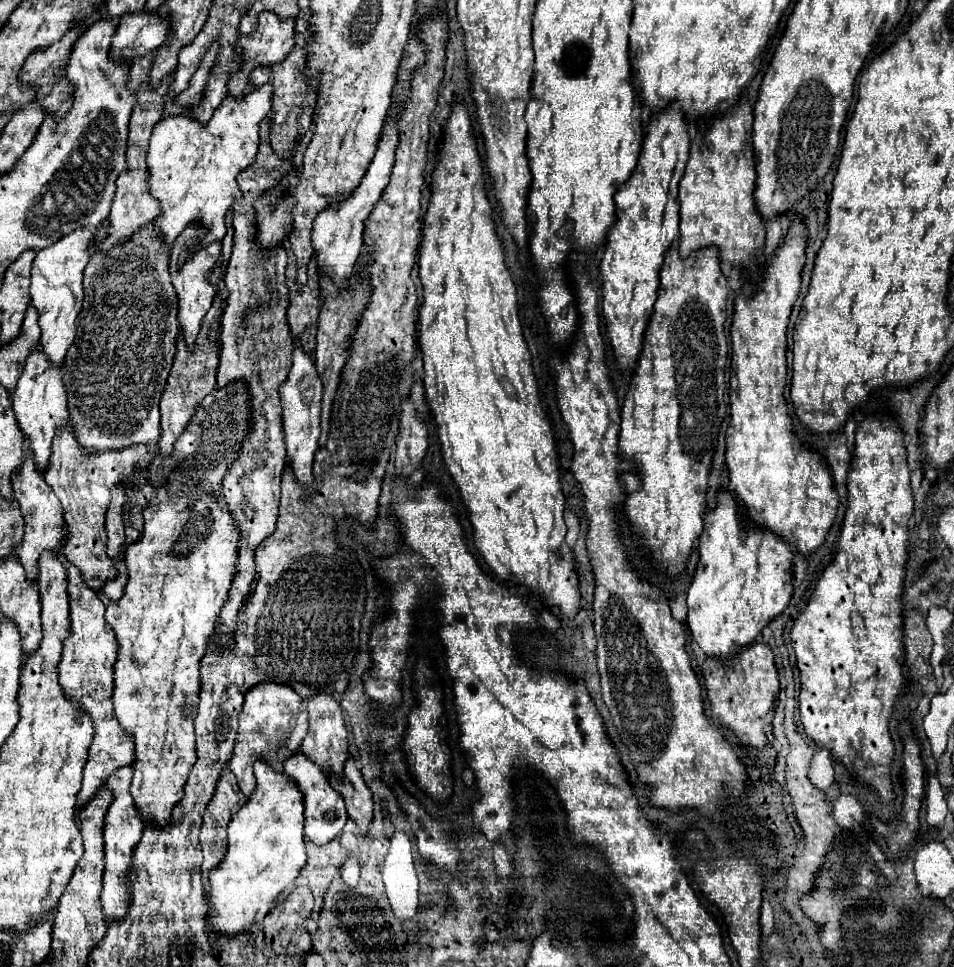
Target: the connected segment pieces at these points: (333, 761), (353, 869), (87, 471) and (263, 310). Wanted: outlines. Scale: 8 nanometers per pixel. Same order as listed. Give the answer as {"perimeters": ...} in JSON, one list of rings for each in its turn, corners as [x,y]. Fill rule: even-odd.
{"perimeters":[[[[320,694],[320,696],[312,696],[308,698],[308,734],[300,746],[302,754],[306,754],[310,760],[316,760],[316,764],[320,764],[326,772],[332,770],[334,774],[342,776],[342,768],[344,762],[348,760],[348,746],[346,746],[346,728],[344,728],[344,718],[342,718],[342,708],[338,704],[338,700],[334,696],[328,694]]],[[[350,858],[350,860],[346,862],[346,866],[342,868],[342,878],[344,878],[344,882],[346,882],[348,886],[352,886],[352,888],[358,886],[358,880],[360,880],[360,868],[358,868],[358,862],[356,862],[354,858]]],[[[70,424],[58,432],[56,444],[52,444],[52,458],[48,470],[44,472],[44,478],[50,484],[52,492],[58,496],[64,508],[64,520],[70,528],[70,538],[64,548],[64,556],[82,572],[82,578],[88,588],[94,588],[96,592],[104,586],[106,580],[116,578],[116,568],[106,556],[104,530],[104,514],[110,502],[110,488],[120,480],[124,484],[132,484],[134,466],[144,468],[144,464],[148,464],[148,450],[144,444],[100,454],[88,454],[80,450]]],[[[266,116],[264,118],[264,128],[260,130],[260,148],[258,148],[258,158],[254,164],[250,164],[240,176],[238,176],[238,186],[242,196],[234,202],[232,210],[234,210],[234,250],[232,250],[232,258],[228,262],[228,270],[226,270],[226,288],[230,292],[228,296],[228,306],[226,312],[222,316],[222,348],[220,348],[220,366],[218,366],[218,388],[222,388],[224,384],[228,384],[230,380],[236,378],[244,378],[250,386],[252,392],[252,434],[250,438],[244,442],[238,460],[230,466],[226,480],[224,480],[224,498],[228,502],[228,508],[232,512],[232,520],[240,532],[238,538],[238,566],[236,566],[236,576],[228,594],[228,604],[224,604],[222,614],[220,614],[220,636],[218,640],[224,644],[230,644],[232,640],[232,624],[236,622],[236,614],[242,608],[252,580],[254,580],[254,550],[256,546],[274,532],[276,526],[276,518],[278,518],[278,502],[280,502],[280,476],[282,476],[282,468],[286,464],[286,446],[284,446],[284,438],[282,438],[282,424],[280,424],[280,400],[278,400],[278,384],[286,380],[288,374],[288,364],[290,364],[290,356],[292,356],[292,334],[290,334],[290,326],[288,326],[288,286],[286,286],[286,262],[288,262],[288,254],[286,248],[280,244],[276,248],[262,248],[258,244],[258,226],[256,226],[256,208],[254,204],[260,200],[260,196],[264,196],[268,190],[276,188],[282,178],[286,176],[286,172],[292,172],[292,162],[290,160],[282,160],[270,146],[270,122],[272,118]]]]}

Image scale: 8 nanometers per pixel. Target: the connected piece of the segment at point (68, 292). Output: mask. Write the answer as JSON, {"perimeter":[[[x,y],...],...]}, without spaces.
{"perimeter":[[[78,228],[76,232],[70,232],[68,236],[60,238],[50,248],[44,248],[36,254],[32,264],[32,284],[30,284],[30,304],[38,308],[40,314],[40,328],[42,338],[40,346],[48,354],[48,358],[54,364],[62,364],[68,346],[72,344],[76,336],[76,316],[82,310],[82,274],[90,260],[90,244],[94,238],[94,230]]]}

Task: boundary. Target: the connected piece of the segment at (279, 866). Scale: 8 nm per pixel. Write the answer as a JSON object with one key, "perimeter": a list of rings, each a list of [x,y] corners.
{"perimeter":[[[256,762],[256,790],[228,824],[230,842],[224,860],[210,870],[206,924],[212,938],[234,938],[264,920],[278,896],[296,882],[306,866],[304,804],[296,784]]]}

